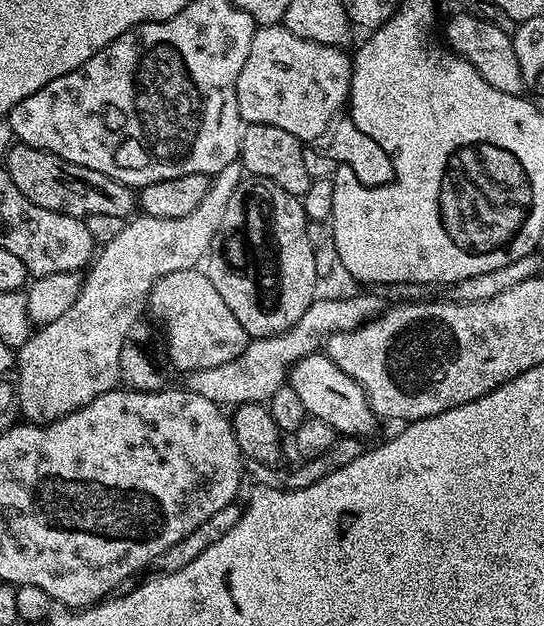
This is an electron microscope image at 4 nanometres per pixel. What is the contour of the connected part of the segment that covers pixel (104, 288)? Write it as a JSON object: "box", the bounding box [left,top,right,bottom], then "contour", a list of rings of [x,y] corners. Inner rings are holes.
{"box":[17,163,245,424],"contour":[[[242,163],[225,166],[225,170],[215,173],[205,198],[201,200],[201,206],[197,206],[193,214],[185,214],[185,218],[136,215],[124,223],[121,234],[117,234],[113,242],[98,249],[86,273],[81,294],[77,294],[77,302],[73,302],[73,306],[69,306],[69,310],[65,310],[65,314],[61,314],[57,322],[49,322],[32,331],[31,337],[17,350],[17,408],[24,421],[52,424],[55,420],[77,411],[81,406],[93,402],[93,398],[112,391],[120,383],[121,350],[124,344],[128,343],[130,336],[127,335],[130,334],[131,327],[148,307],[153,286],[161,278],[165,278],[165,274],[173,274],[173,270],[196,267],[206,257],[221,226],[221,218],[225,218],[225,206],[229,206],[233,190],[237,190],[243,179],[245,173]]]}

